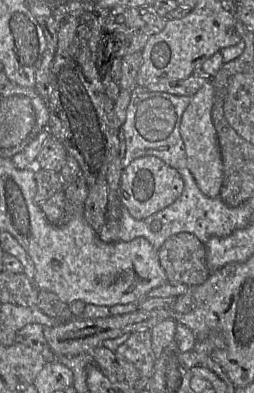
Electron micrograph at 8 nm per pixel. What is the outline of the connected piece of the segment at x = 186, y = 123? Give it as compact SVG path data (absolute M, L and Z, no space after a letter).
M207 81L192 97L182 115L180 133L185 146L187 165L199 189L210 198L220 197L224 179L223 160L216 128L212 119L215 88Z

